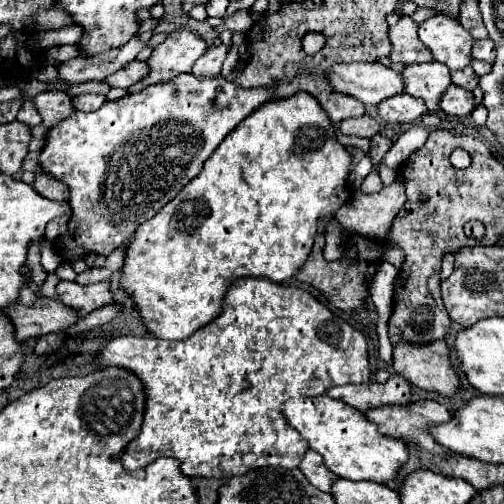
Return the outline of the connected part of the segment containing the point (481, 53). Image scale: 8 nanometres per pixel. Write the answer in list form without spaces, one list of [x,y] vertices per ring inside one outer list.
[[[480,40],[472,46],[472,60],[486,60],[494,62],[494,42],[492,40]]]

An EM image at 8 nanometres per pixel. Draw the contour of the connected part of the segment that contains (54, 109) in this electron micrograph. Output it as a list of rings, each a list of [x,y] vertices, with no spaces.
[[[56,90],[52,94],[38,94],[36,98],[32,98],[32,104],[38,110],[38,114],[42,116],[42,124],[46,128],[62,122],[64,118],[68,118],[74,112],[72,98],[62,90]]]

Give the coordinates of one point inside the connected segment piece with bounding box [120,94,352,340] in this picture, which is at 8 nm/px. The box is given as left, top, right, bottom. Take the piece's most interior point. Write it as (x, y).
(254, 211)

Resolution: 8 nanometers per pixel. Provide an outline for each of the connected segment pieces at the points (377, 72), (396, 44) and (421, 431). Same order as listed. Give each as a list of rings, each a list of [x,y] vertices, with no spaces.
[[[378,62],[334,64],[326,76],[334,92],[352,96],[366,106],[380,104],[384,98],[402,92],[400,72],[394,72]]]
[[[402,16],[394,26],[390,26],[388,38],[392,42],[392,52],[388,58],[392,62],[432,62],[432,54],[428,54],[428,50],[424,50],[424,44],[418,40],[418,24],[410,16]]]
[[[418,400],[418,402],[412,402],[408,406],[394,406],[394,404],[386,404],[386,406],[380,406],[380,408],[370,408],[364,412],[364,416],[378,424],[380,430],[392,438],[398,438],[406,444],[418,444],[422,450],[426,452],[432,452],[432,454],[438,454],[438,456],[446,456],[448,450],[444,450],[428,432],[426,428],[430,424],[438,424],[438,422],[446,422],[448,418],[452,418],[452,414],[448,412],[448,408],[444,404],[438,404],[434,400]]]

